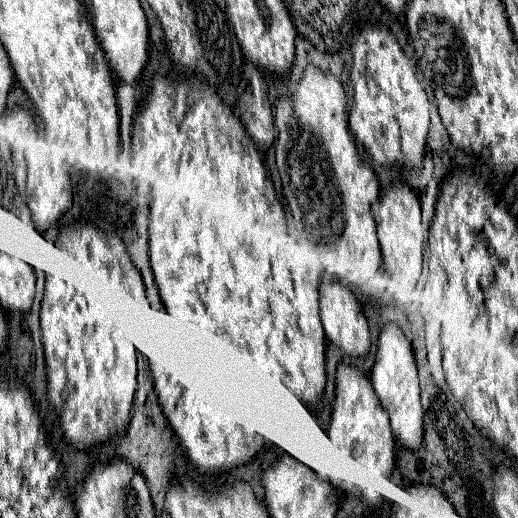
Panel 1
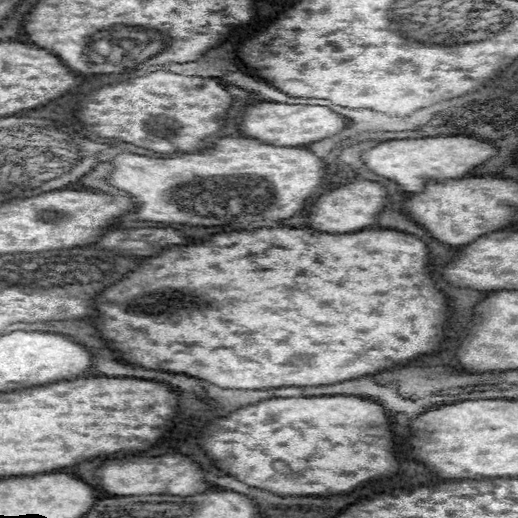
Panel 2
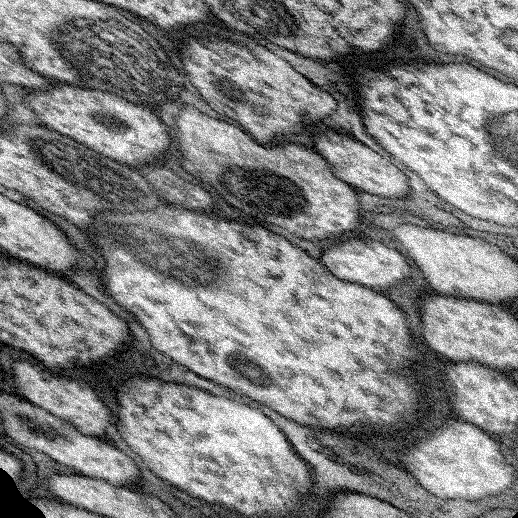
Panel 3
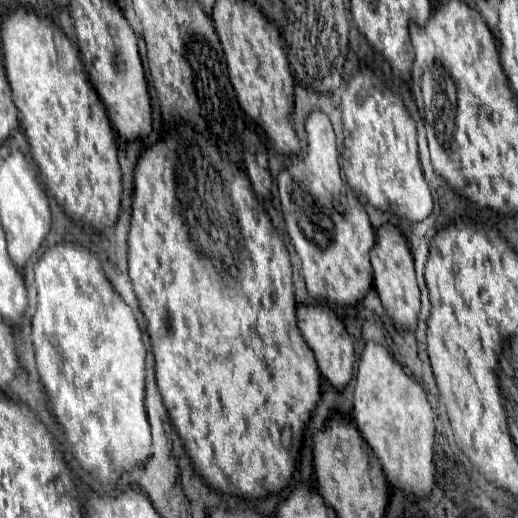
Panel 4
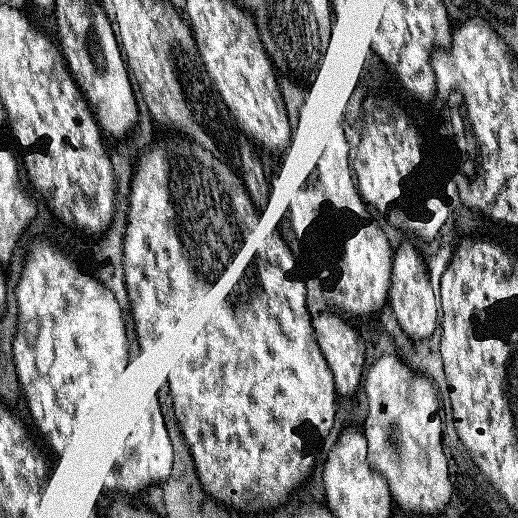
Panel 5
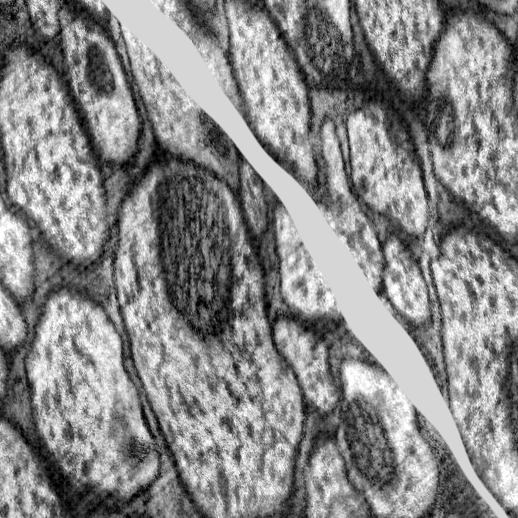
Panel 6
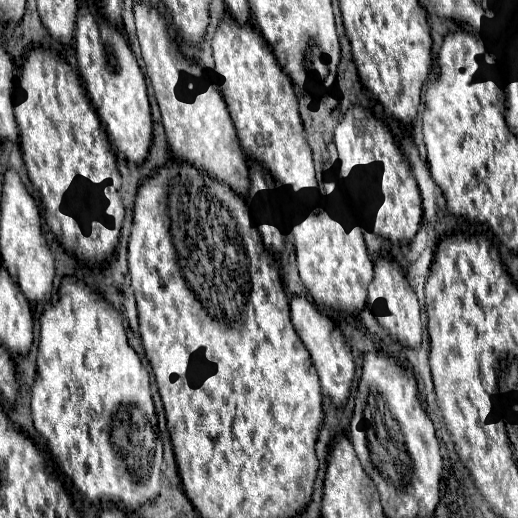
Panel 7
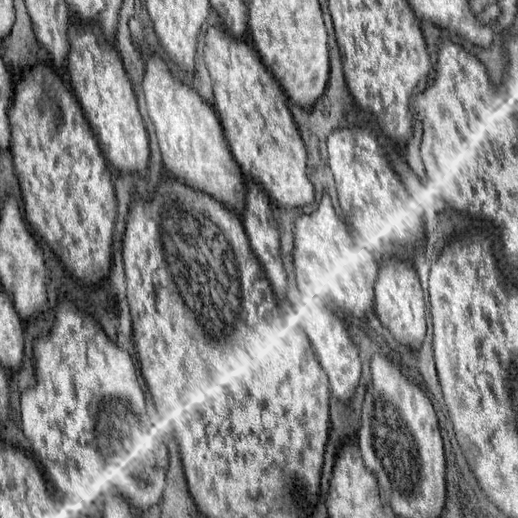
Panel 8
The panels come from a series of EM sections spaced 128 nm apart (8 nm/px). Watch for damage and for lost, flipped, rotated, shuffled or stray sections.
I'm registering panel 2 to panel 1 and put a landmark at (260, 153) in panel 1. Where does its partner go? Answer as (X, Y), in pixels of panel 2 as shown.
(174, 242)

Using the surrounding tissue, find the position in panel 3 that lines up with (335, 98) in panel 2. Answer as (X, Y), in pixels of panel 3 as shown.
(407, 160)

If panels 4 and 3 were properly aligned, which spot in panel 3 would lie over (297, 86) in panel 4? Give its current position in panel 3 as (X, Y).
(157, 114)

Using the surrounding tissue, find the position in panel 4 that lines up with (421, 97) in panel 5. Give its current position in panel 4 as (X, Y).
(401, 86)

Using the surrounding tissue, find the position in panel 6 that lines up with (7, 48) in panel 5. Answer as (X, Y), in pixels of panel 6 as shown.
(10, 68)

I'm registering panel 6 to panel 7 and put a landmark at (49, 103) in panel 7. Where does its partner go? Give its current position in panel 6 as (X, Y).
(32, 116)

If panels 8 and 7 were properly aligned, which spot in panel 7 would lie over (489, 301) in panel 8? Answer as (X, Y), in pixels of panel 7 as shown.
(482, 307)

